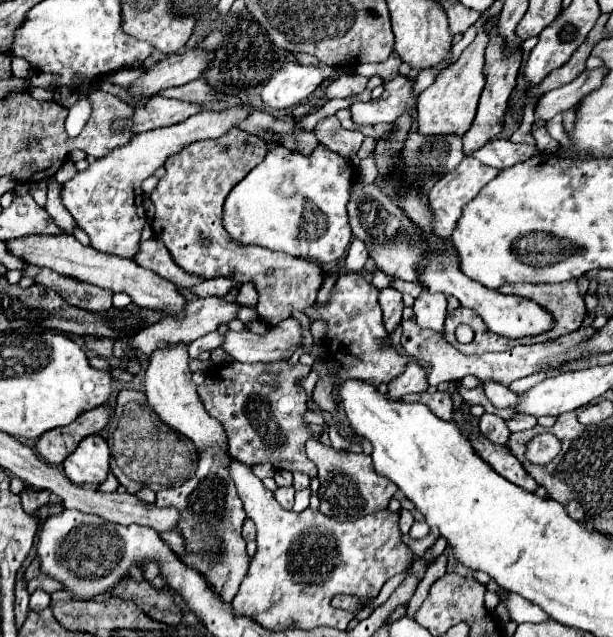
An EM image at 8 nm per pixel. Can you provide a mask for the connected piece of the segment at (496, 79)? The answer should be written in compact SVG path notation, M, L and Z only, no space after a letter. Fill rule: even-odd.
M496 17L488 19L484 23L484 29L490 37L488 47L486 47L486 65L484 65L484 77L486 77L486 85L482 89L480 101L478 101L478 113L474 117L472 127L466 131L466 135L462 137L462 145L464 145L464 153L470 155L474 151L478 151L480 147L484 147L490 139L494 139L504 125L504 113L506 113L506 105L508 105L508 97L516 85L516 77L518 77L518 69L520 69L520 53L510 53L502 41L502 35L498 33L496 27Z

